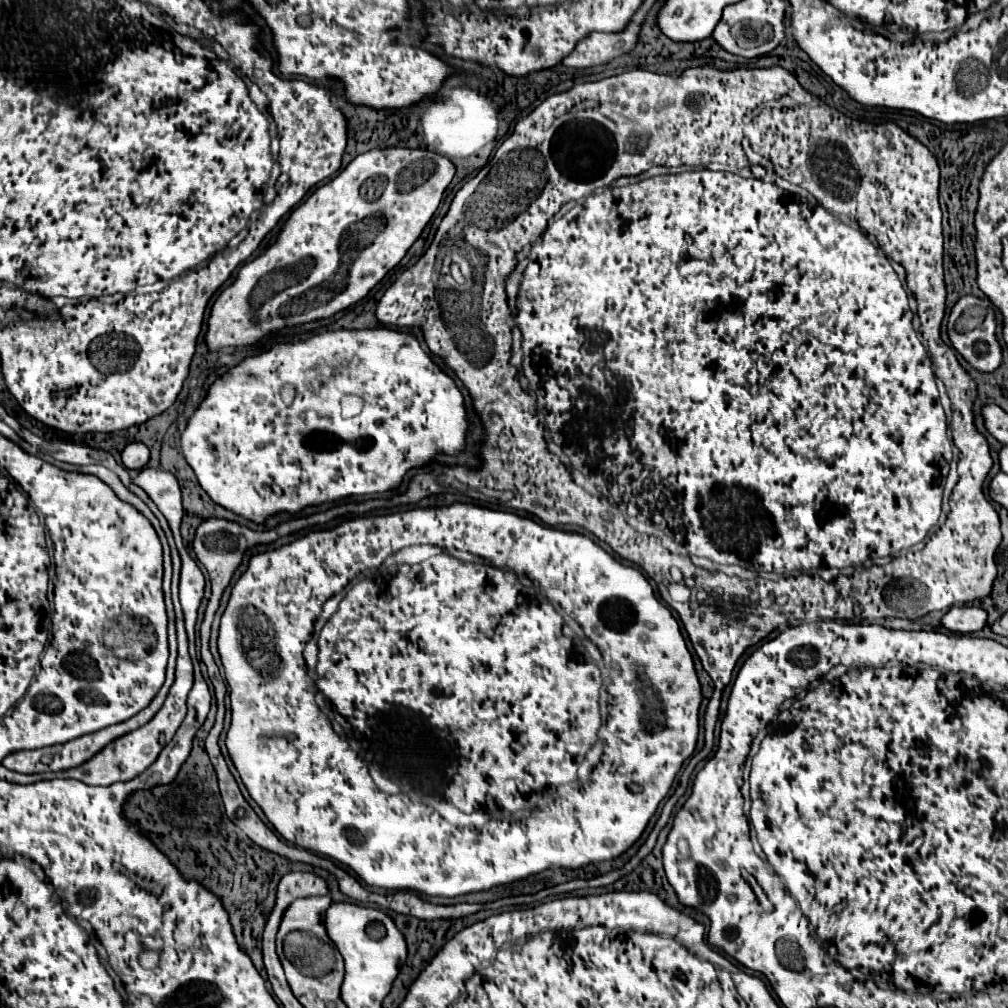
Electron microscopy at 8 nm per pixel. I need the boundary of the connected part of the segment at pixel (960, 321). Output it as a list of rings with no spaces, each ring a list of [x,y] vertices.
[[[964,296],[956,302],[956,306],[950,312],[948,318],[948,336],[952,340],[952,346],[958,354],[962,354],[972,366],[976,366],[982,372],[994,372],[1002,364],[1002,346],[996,338],[996,310],[984,308],[982,304],[988,304],[986,298],[978,296]]]

